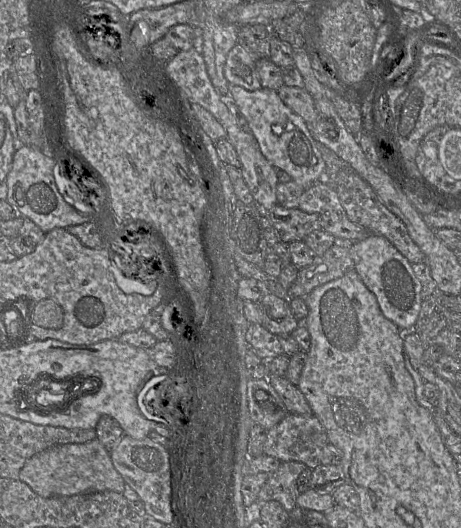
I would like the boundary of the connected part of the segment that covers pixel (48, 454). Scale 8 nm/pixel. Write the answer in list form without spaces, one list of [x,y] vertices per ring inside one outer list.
[[[96,438],[86,443],[54,445],[28,459],[19,479],[44,498],[114,491],[123,493],[125,481],[115,469],[109,451]]]

